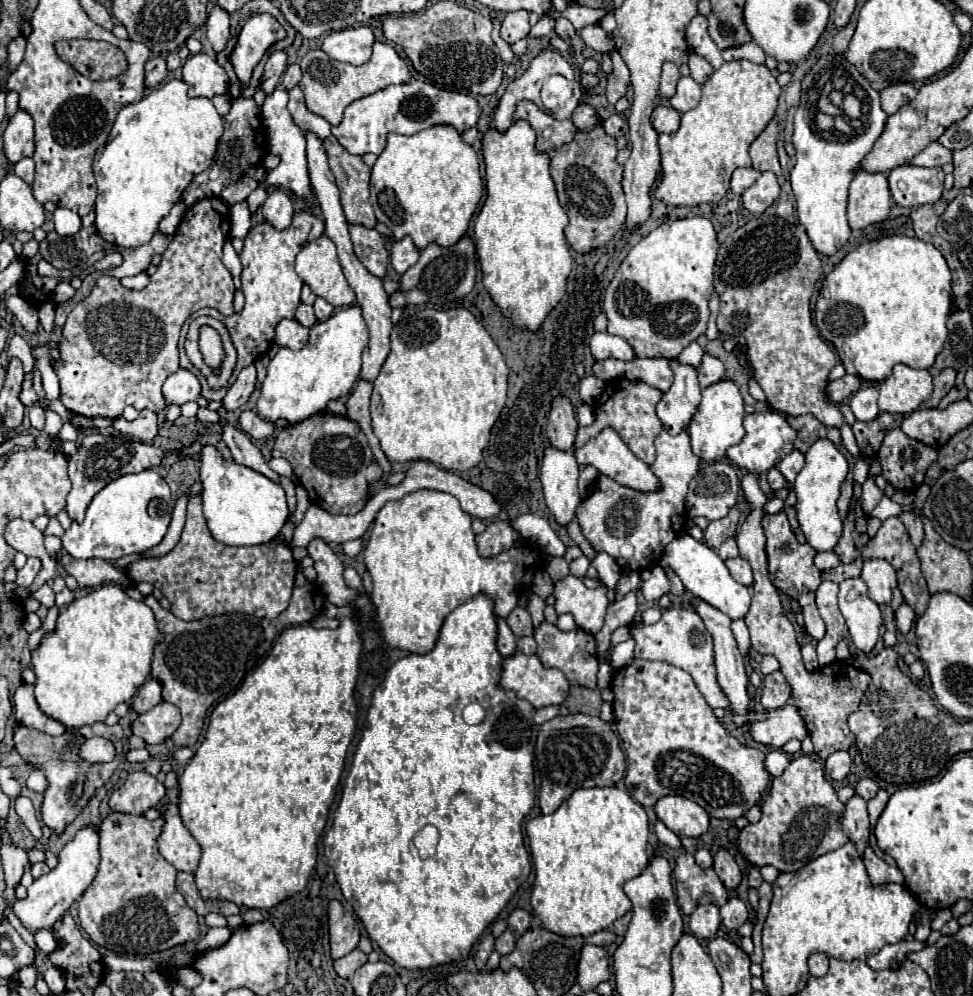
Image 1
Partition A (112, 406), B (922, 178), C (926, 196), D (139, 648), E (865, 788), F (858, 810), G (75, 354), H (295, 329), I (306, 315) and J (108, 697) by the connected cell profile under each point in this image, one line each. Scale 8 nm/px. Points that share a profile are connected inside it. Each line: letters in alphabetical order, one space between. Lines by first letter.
A G
B C
D J
E
F
H
I

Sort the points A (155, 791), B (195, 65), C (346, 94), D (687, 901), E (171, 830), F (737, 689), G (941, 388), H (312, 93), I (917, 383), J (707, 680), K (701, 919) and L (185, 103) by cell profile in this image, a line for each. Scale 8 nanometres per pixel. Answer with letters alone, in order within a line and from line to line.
A
B
C H
D
E
F
G
I
J
K
L

